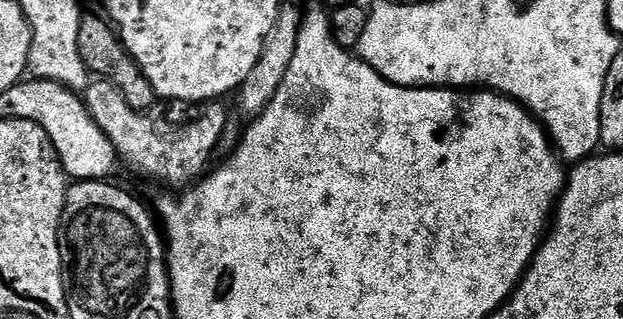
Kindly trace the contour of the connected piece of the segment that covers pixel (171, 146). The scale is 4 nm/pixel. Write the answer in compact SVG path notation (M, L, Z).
M95 79L84 93L86 108L89 109L94 121L108 134L114 148L117 149L119 157L123 161L128 160L140 171L148 174L154 180L163 180L166 184L182 184L190 186L199 178L207 175L211 167L210 159L226 132L226 108L222 102L203 102L193 105L194 116L187 118L183 124L165 124L162 120L153 120L153 115L137 112L128 102L124 102L124 94L107 80Z

